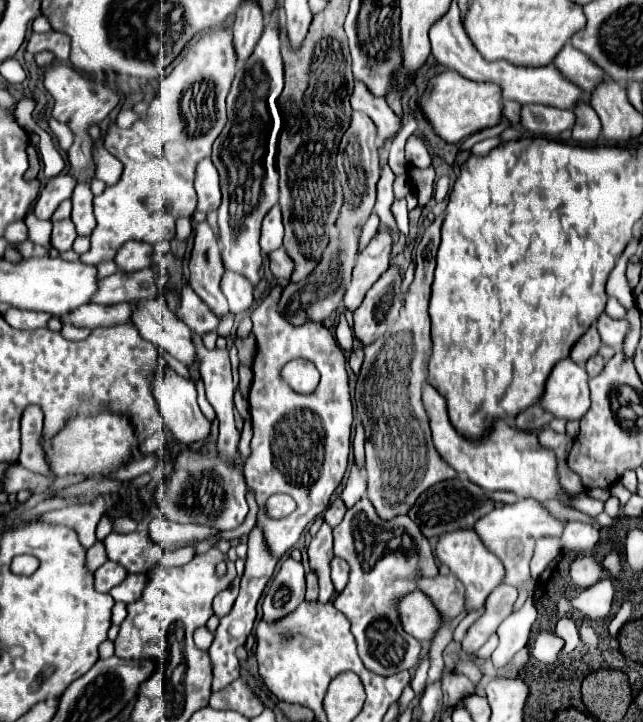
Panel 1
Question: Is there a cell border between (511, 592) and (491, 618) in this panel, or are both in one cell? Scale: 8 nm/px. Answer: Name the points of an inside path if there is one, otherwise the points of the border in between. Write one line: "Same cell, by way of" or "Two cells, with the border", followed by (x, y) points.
Same cell, by way of (501, 605)

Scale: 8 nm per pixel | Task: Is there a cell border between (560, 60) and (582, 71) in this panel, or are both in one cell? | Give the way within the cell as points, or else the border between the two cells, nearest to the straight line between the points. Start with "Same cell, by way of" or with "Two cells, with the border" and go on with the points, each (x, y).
Same cell, by way of (573, 61)

